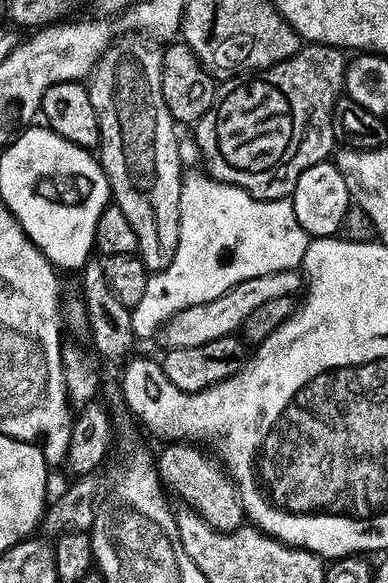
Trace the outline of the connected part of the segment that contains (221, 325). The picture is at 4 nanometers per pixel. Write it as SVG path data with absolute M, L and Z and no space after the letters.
M297 269L276 271L246 279L236 284L230 291L224 292L222 296L216 297L216 300L209 300L207 303L196 304L195 307L184 308L176 312L157 331L157 341L162 341L166 350L172 350L194 348L220 337L228 337L241 331L245 318L255 312L260 304L265 304L268 300L280 296L297 295L303 286L303 275Z

